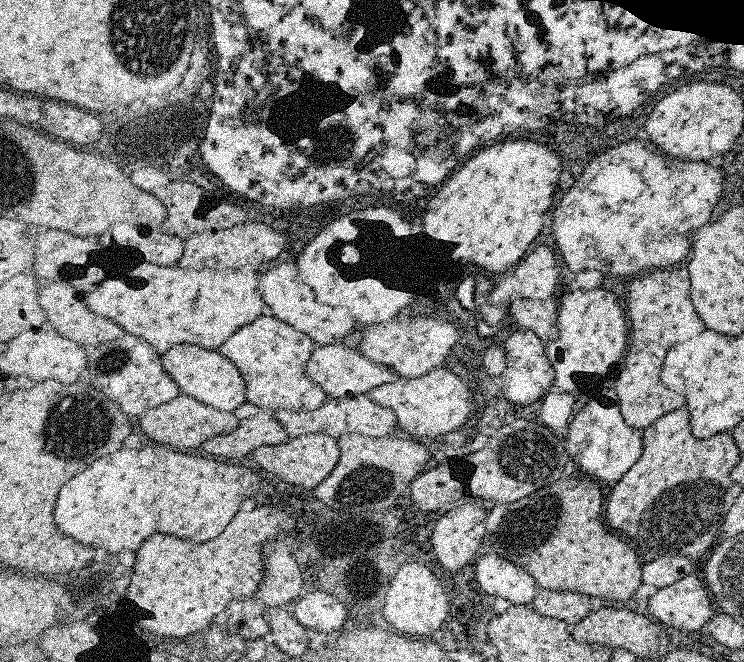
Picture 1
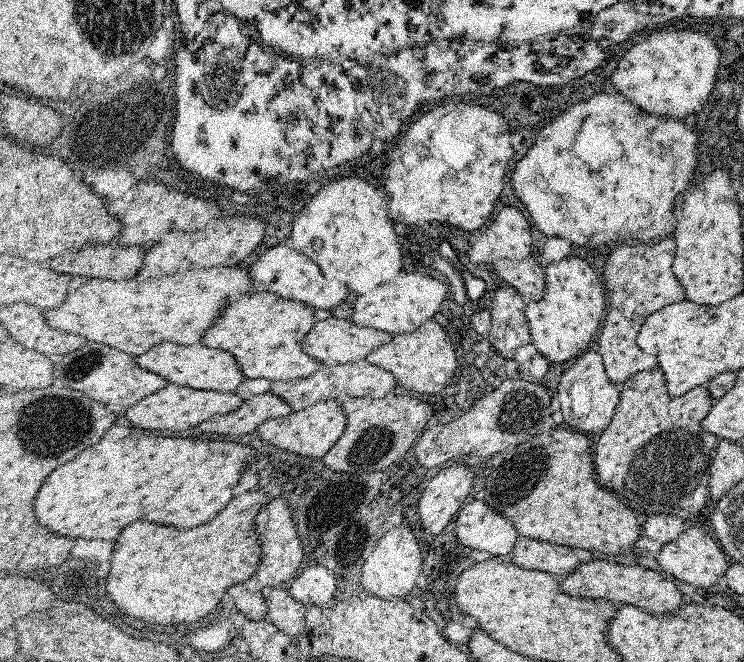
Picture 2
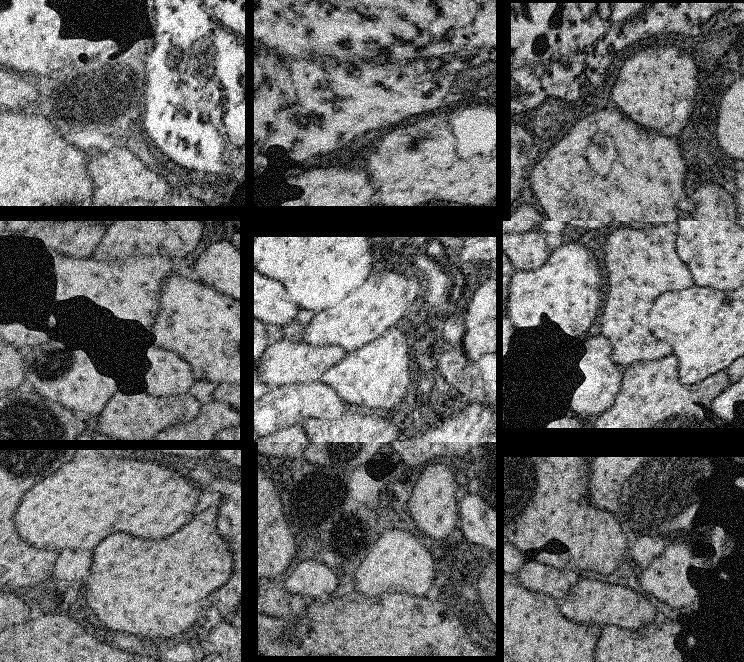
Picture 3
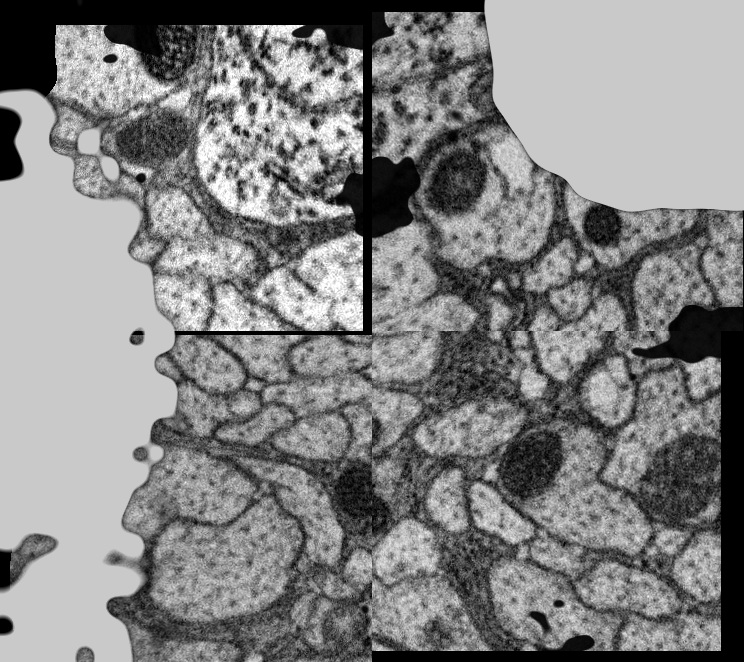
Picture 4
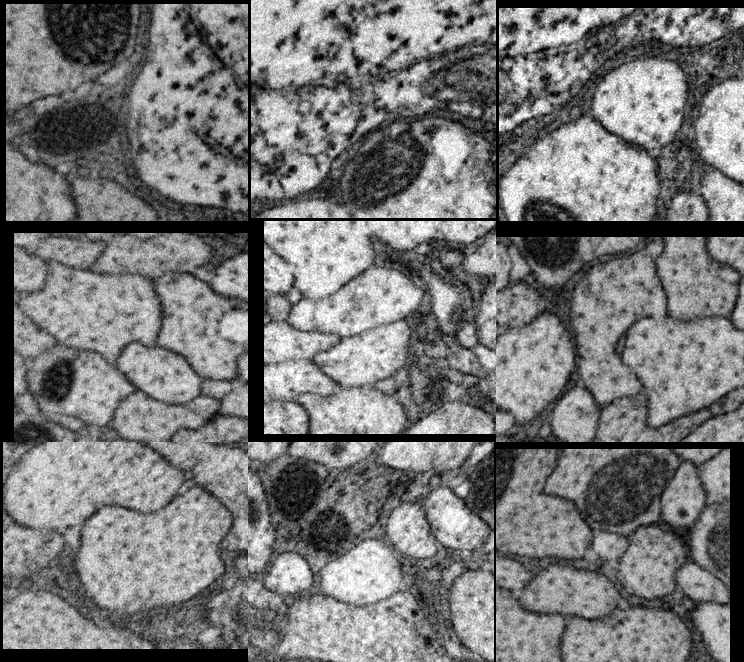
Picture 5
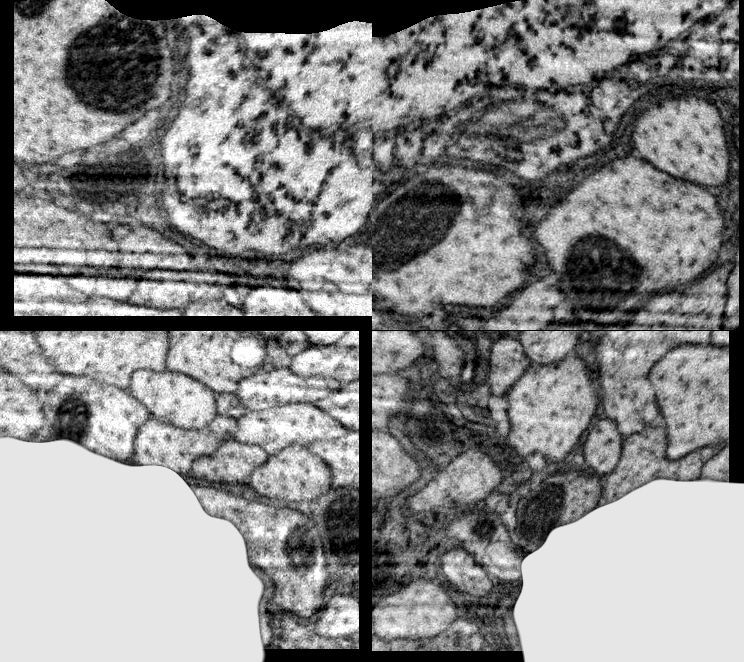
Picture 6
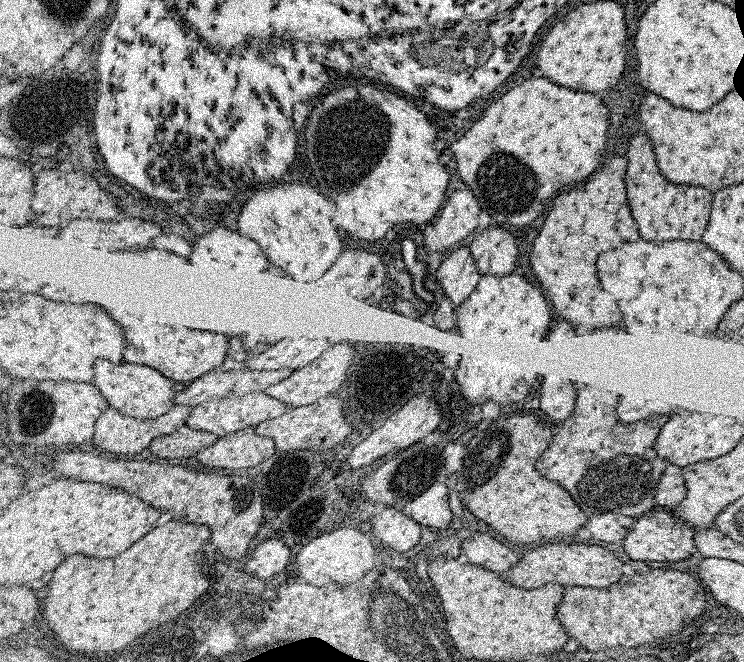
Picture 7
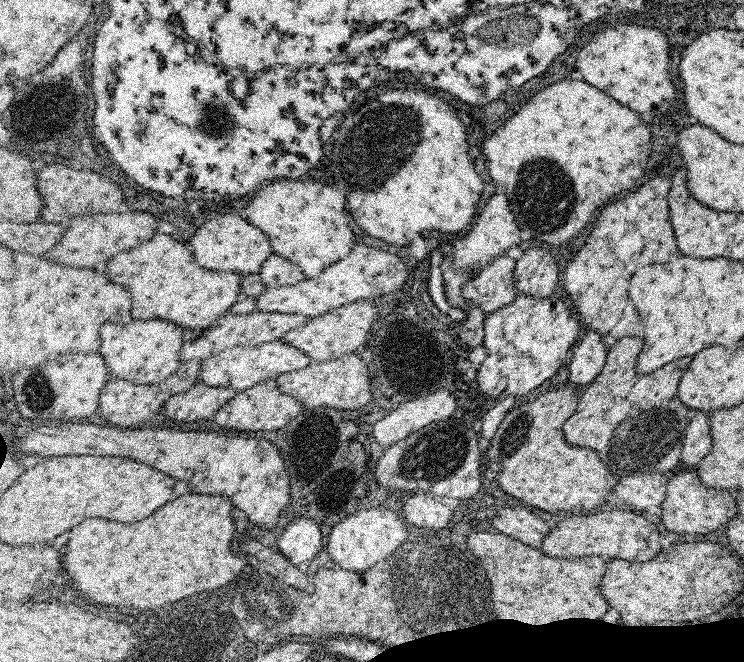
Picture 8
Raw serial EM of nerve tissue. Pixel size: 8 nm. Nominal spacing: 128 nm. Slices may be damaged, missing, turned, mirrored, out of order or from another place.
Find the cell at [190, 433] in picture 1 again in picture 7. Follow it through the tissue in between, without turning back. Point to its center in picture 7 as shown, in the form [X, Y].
[116, 433]

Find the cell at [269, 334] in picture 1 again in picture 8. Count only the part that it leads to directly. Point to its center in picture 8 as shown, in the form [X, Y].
[165, 276]

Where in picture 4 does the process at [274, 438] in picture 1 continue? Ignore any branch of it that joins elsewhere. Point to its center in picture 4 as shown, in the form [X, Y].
[258, 431]

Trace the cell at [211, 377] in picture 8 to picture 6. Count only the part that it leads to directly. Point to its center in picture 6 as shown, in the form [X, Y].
[298, 424]

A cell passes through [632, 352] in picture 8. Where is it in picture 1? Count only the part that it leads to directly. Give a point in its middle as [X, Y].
[674, 500]

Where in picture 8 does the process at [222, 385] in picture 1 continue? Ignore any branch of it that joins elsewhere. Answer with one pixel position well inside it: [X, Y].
[151, 351]

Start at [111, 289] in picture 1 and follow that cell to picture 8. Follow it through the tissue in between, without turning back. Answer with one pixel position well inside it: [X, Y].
[45, 312]

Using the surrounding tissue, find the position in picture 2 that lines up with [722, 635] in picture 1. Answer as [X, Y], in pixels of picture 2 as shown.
[742, 587]

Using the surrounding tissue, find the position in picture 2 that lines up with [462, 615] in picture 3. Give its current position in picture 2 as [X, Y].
[430, 612]

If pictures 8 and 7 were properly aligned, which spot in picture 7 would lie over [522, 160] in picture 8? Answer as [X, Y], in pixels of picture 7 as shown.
[478, 159]

